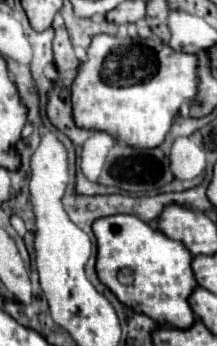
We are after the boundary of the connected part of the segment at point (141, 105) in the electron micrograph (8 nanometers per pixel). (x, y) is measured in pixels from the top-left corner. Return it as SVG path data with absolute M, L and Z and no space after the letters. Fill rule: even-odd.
M96 35L96 39L92 39L92 43L90 43L90 47L88 47L88 61L84 61L84 63L80 65L80 71L78 71L78 75L76 75L74 83L72 83L72 113L74 113L74 117L76 117L76 125L82 127L82 129L108 131L114 139L118 139L120 143L128 143L130 147L158 147L158 145L164 141L164 137L166 137L166 133L168 133L168 129L170 129L174 117L178 115L180 107L182 107L184 103L190 103L190 105L192 105L192 103L198 101L198 91L200 91L198 57L196 57L194 53L174 51L168 43L162 43L156 35L152 35L150 39L144 39L144 41L140 41L140 39L130 39L130 37L124 37L124 39L122 39L122 37L116 37L116 35Z

